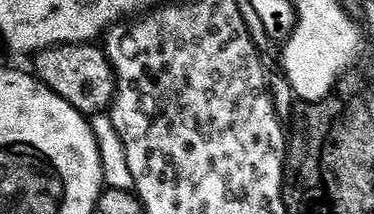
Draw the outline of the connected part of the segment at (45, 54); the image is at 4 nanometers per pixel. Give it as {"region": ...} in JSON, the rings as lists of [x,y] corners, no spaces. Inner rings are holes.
{"region":[[[93,43],[79,45],[53,45],[50,49],[39,49],[32,58],[31,72],[55,95],[59,95],[82,115],[108,110],[115,96],[115,74],[106,54],[97,50]]]}

